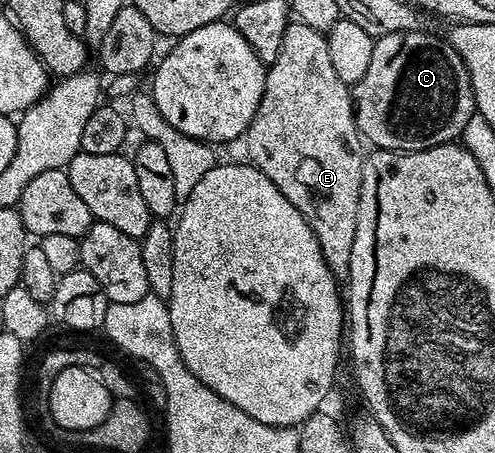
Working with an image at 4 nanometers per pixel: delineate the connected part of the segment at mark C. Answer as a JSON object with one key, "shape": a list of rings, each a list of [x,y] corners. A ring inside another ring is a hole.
{"shape":[[[427,30],[423,31],[405,31],[404,33],[390,33],[383,35],[381,39],[375,40],[370,53],[370,65],[366,68],[366,77],[362,77],[362,81],[354,84],[354,106],[356,109],[356,127],[360,131],[361,136],[373,148],[383,149],[386,151],[425,151],[431,147],[437,147],[443,143],[450,143],[461,138],[466,129],[467,121],[469,121],[473,112],[476,111],[476,95],[472,92],[472,82],[468,76],[466,65],[462,61],[462,57],[455,49],[448,44],[447,38],[436,35],[428,35]]]}

